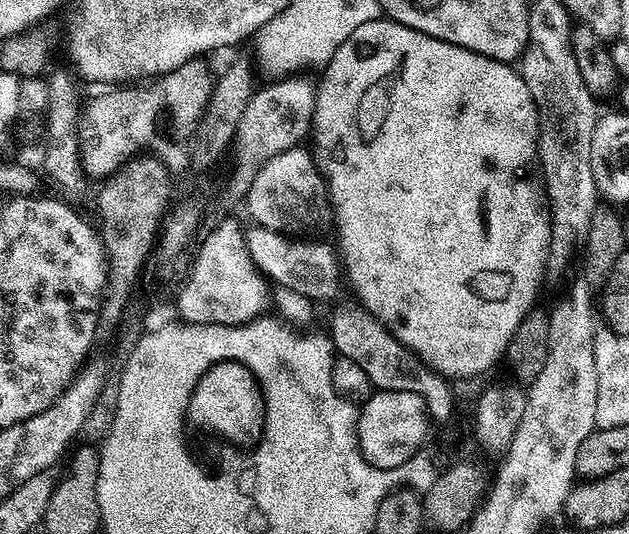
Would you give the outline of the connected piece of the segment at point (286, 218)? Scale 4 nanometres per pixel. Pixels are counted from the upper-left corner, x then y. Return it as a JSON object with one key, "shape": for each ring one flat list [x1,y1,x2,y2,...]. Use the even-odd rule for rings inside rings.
{"shape":[[301,146,290,148,275,155,258,172,247,191,245,206,256,225,287,235,291,230,305,230,323,220,325,207,330,205,328,195,321,194,324,187,326,181,312,153]]}

